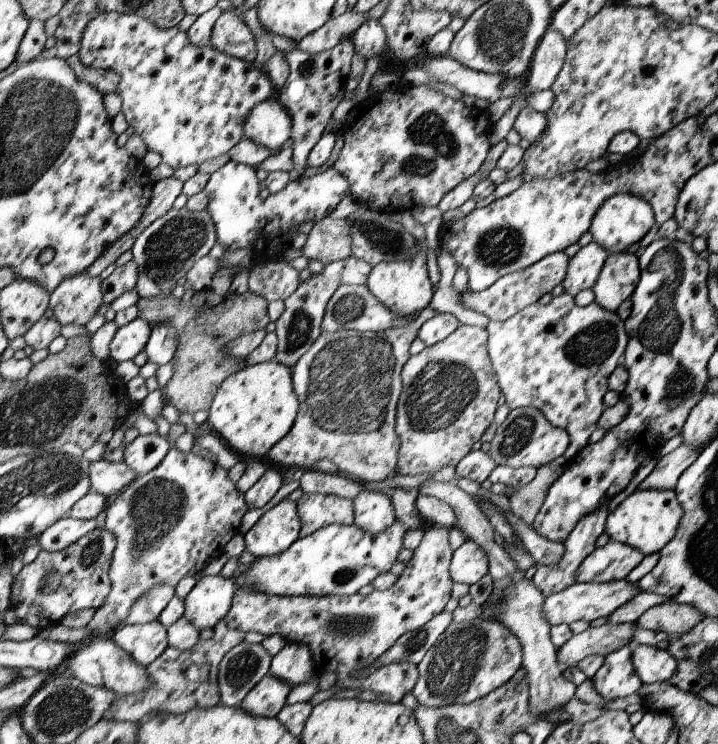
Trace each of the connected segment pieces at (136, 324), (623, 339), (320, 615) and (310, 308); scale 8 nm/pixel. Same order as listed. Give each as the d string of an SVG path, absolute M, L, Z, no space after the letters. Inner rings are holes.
M136 317L121 326L109 344L109 356L116 363L130 362L145 350L151 335L151 324L142 317Z
M566 291L561 295L553 296L548 304L542 301L531 304L504 322L490 321L486 329L489 334L488 354L501 393L504 394L505 403L508 404L510 410L518 407L537 408L550 424L564 429L569 434L570 442L564 454L540 467L536 476L526 486L516 489L509 496L511 512L531 526L533 520L538 518L540 507L552 483L562 476L568 464L588 444L590 434L596 430L597 422L605 409L603 398L609 391L607 380L622 361L627 347L628 333L625 329L625 322L618 317L617 312L613 313L602 308L596 301L588 306L579 307Z
M432 527L423 533L418 548L405 564L402 574L384 591L374 589L366 596L358 593L343 597L278 596L267 595L251 587L244 589L236 586L228 614L223 620L230 628L245 633L256 631L265 637L280 634L288 643L305 644L310 649L313 666L317 672L336 672L334 686L342 689L370 690L376 694L380 702L400 703L406 694L410 694L419 677L417 665L413 662L402 661L382 665L365 679L351 678L349 674L352 670L372 664L403 634L424 626L434 615L440 614L450 600L454 582L449 573L453 552L449 541L449 529Z
M352 255L344 260L328 263L321 274L314 273L308 280L301 282L297 291L283 302L285 311L275 322L277 351L272 361L292 368L298 359L310 350L312 343L320 336L322 332L321 322L333 292L340 285L366 285L372 269L373 267L365 260Z

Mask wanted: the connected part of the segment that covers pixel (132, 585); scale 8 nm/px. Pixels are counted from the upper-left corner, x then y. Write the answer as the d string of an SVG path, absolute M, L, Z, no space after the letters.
M174 447L169 450L169 454L165 456L164 459L162 459L162 462L154 468L153 471L148 472L148 474L145 474L144 476L138 476L138 478L134 479L122 492L120 495L118 495L112 502L111 505L106 509L106 520L105 520L105 529L108 532L114 533L116 537L116 544L115 549L113 552L113 557L110 563L109 568L109 579L111 580L111 589L108 593L108 596L105 598L105 602L102 606L100 606L99 609L95 610L94 616L92 617L92 620L90 621L90 624L88 625L89 630L91 631L92 636L88 636L88 638L94 638L94 637L104 637L104 636L112 636L111 633L113 633L115 628L118 628L118 626L123 622L123 620L130 614L131 608L133 607L133 604L147 591L149 591L152 587L155 585L170 585L171 587L176 588L177 584L181 582L182 577L185 576L194 576L195 574L198 574L198 571L202 571L212 560L216 560L216 558L220 558L222 554L224 554L225 546L234 538L234 535L238 534L240 528L240 521L242 520L242 516L246 514L246 511L248 511L247 504L246 504L246 496L245 494L241 493L237 486L235 485L235 482L229 477L228 471L224 469L222 466L218 464L218 462L212 462L212 460L209 460L207 457L204 457L203 455L198 455L192 453L190 451L189 453L183 453L182 451L178 450L178 448Z

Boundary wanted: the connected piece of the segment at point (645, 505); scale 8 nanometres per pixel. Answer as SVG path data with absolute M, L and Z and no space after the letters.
M636 490L607 516L605 531L610 540L631 546L646 556L660 552L674 538L682 515L675 491Z

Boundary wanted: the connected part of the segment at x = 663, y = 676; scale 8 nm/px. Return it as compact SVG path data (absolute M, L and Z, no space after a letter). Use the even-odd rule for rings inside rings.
M640 645L632 652L633 667L644 685L666 683L676 672L676 660L667 650Z

